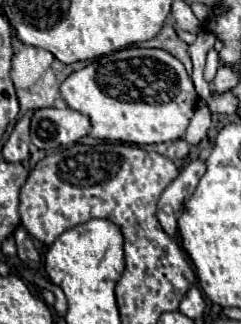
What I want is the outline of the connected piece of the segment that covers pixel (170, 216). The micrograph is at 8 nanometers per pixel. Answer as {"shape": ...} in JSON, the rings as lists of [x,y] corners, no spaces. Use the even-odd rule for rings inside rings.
{"shape":[[[196,159],[190,161],[190,165],[186,165],[182,169],[182,173],[164,189],[160,201],[158,201],[158,221],[162,225],[162,229],[172,237],[176,235],[178,227],[176,221],[184,211],[184,203],[192,197],[200,177],[204,175],[204,161]]]}

